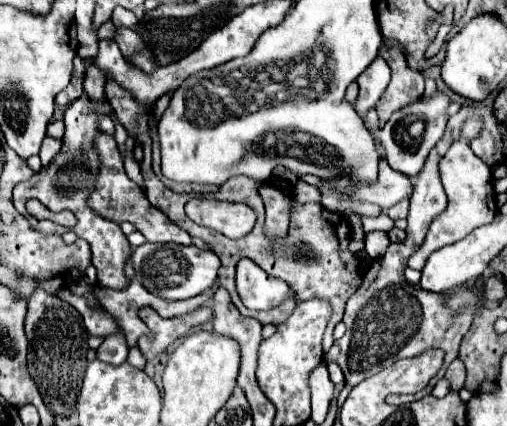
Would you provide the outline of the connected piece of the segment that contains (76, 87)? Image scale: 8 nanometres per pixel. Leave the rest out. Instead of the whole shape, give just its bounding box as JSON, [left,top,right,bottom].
[56,55,82,106]

